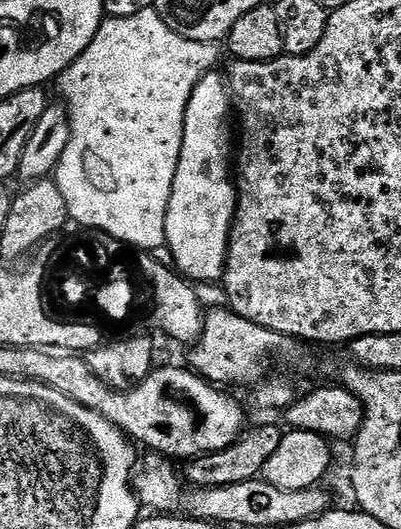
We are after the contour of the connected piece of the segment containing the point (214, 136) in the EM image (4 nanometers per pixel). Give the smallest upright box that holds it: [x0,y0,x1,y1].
[165,73,237,283]

